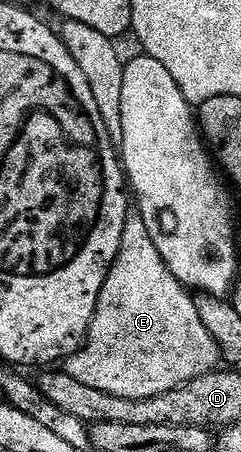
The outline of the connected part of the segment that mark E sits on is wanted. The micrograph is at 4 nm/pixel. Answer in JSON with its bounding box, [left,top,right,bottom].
[66,215,221,399]

